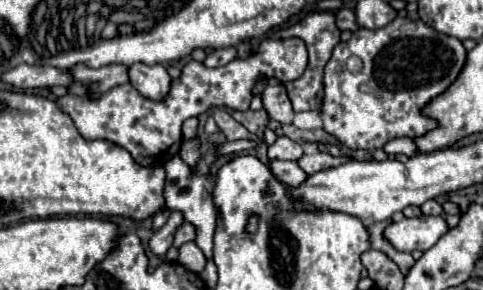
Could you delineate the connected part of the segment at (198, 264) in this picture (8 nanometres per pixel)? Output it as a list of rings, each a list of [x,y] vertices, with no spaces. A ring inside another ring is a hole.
[[[191,243],[191,247],[185,245],[185,247],[181,247],[179,251],[181,251],[179,263],[181,263],[183,267],[187,267],[187,269],[193,271],[193,273],[201,273],[201,271],[205,269],[205,261],[207,261],[207,259],[205,259],[203,251],[201,251],[195,243]]]

